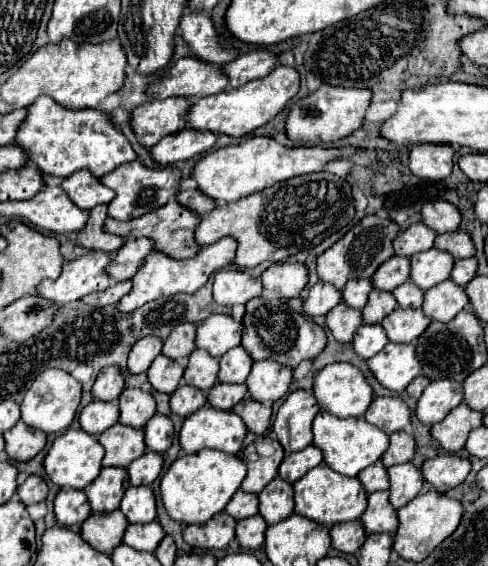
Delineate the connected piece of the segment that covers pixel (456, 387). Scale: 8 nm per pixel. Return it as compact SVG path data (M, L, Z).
M450 379L432 381L418 401L416 417L426 425L440 423L456 405L462 403L462 397L464 397L462 383Z

